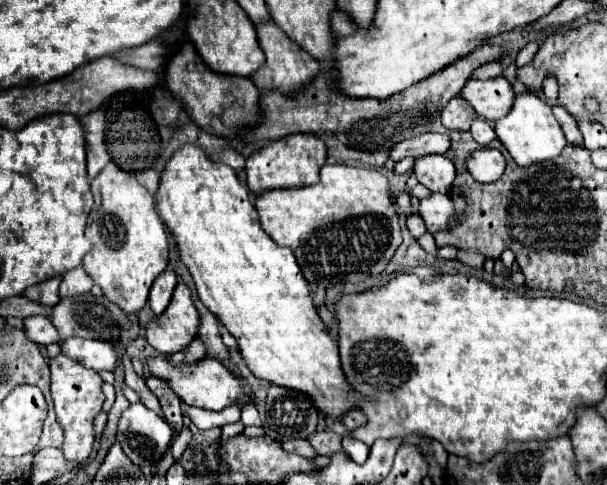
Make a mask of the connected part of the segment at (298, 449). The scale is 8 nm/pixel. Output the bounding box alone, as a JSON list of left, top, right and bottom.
[281,440,315,458]

